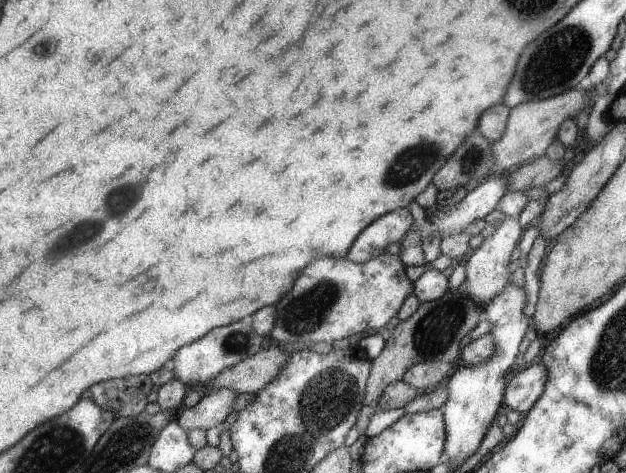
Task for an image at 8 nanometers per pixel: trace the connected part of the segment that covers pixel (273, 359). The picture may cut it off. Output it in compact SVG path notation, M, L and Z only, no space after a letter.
M280 346L260 349L250 358L221 370L211 381L201 387L206 393L212 389L228 389L235 393L256 394L278 379L292 353L282 352Z

